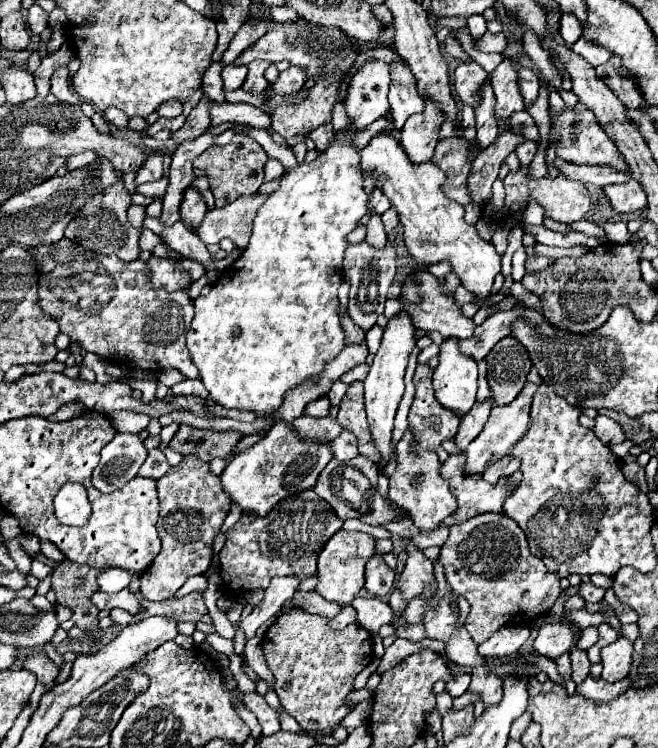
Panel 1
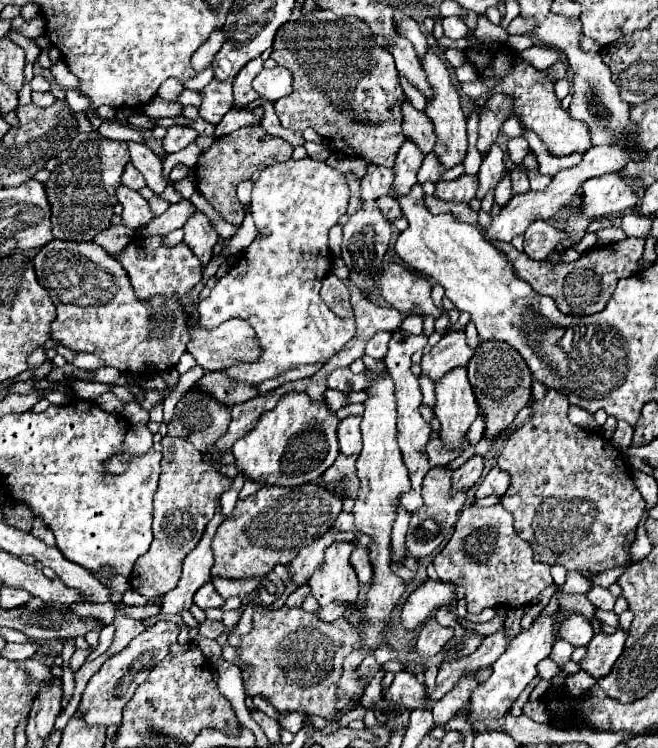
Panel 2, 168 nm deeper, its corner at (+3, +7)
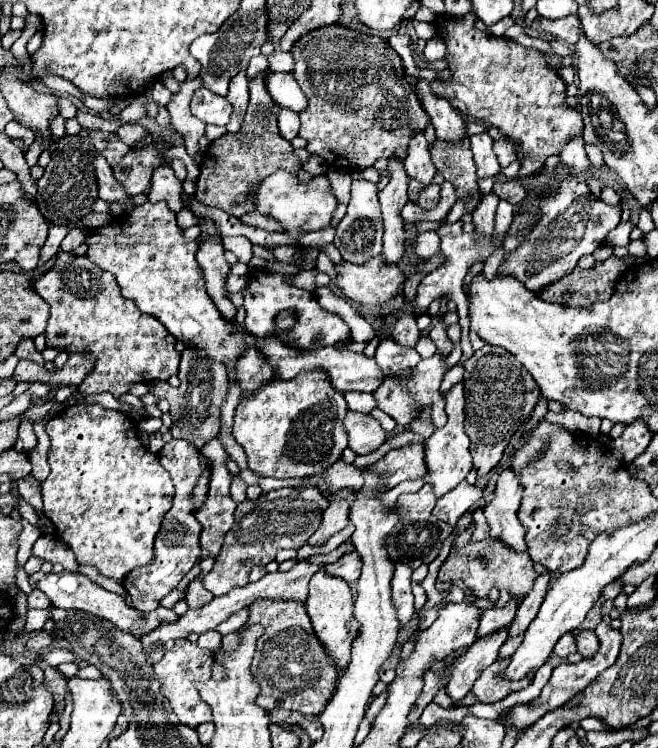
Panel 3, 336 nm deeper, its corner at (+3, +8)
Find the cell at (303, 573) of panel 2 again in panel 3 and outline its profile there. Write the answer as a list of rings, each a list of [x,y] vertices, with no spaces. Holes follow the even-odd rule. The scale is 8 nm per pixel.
[[[348,495],[346,499],[332,501],[328,505],[328,509],[322,513],[322,523],[316,529],[316,533],[308,539],[308,543],[312,547],[316,547],[316,545],[320,545],[320,541],[328,541],[334,533],[344,529],[348,525],[348,513],[350,513],[350,507],[354,501],[356,501],[356,495]]]

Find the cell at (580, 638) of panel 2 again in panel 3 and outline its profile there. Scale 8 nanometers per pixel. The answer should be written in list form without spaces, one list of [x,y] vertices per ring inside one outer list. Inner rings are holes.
[[[578,631],[576,641],[578,641],[578,651],[580,651],[580,655],[584,659],[590,659],[590,657],[594,657],[598,653],[600,641],[592,631]]]

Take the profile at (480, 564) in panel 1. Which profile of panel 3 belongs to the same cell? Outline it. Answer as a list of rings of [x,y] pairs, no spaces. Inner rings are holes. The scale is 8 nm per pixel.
[[[468,529],[464,533],[460,533],[454,541],[452,553],[450,557],[444,561],[444,565],[440,567],[438,579],[440,581],[450,581],[450,579],[460,579],[466,583],[466,587],[470,587],[474,591],[476,597],[488,597],[488,591],[492,587],[496,589],[506,589],[512,597],[520,595],[524,597],[530,589],[532,583],[536,579],[536,571],[534,571],[534,563],[530,559],[528,553],[516,553],[510,547],[500,545],[500,541],[490,541],[490,543],[470,543],[470,535],[474,529]],[[478,553],[486,553],[486,563],[482,563],[478,559]]]

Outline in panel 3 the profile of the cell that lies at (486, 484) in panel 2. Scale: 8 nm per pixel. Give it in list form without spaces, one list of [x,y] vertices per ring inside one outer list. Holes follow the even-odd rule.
[[[504,469],[496,483],[496,497],[484,509],[484,515],[490,523],[490,537],[502,541],[512,551],[528,551],[524,535],[526,527],[518,519],[518,507],[522,501],[522,483],[520,477]]]

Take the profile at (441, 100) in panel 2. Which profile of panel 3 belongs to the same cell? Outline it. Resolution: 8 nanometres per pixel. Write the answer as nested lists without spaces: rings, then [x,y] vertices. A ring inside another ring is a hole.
[[[464,139],[464,143],[460,145],[436,141],[430,153],[438,173],[442,173],[444,179],[454,185],[456,199],[466,205],[466,213],[472,213],[480,205],[482,193],[478,189],[478,177],[470,151],[470,141]]]

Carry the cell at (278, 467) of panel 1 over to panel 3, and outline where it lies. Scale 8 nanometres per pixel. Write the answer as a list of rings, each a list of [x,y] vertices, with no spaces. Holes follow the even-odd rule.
[[[302,371],[300,375],[296,375],[294,379],[280,379],[280,377],[274,377],[272,381],[260,385],[256,391],[248,393],[236,407],[236,413],[234,413],[234,431],[232,435],[236,437],[236,441],[242,445],[246,457],[248,457],[248,469],[254,471],[256,475],[260,477],[276,477],[276,479],[290,479],[290,477],[304,477],[304,475],[316,475],[316,471],[324,471],[324,467],[330,467],[332,463],[336,463],[342,455],[342,451],[348,447],[348,435],[346,435],[346,429],[342,425],[346,417],[346,401],[344,401],[344,395],[340,391],[336,391],[328,379],[328,375],[324,371]]]

